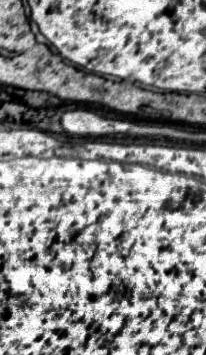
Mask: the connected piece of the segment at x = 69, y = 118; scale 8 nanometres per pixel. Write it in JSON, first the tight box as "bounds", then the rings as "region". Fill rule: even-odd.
{"bounds":[60,108,132,136],"region":[[[84,108],[64,112],[60,122],[68,134],[76,134],[76,136],[108,136],[108,134],[132,132],[132,122],[102,118],[96,112]]]}

